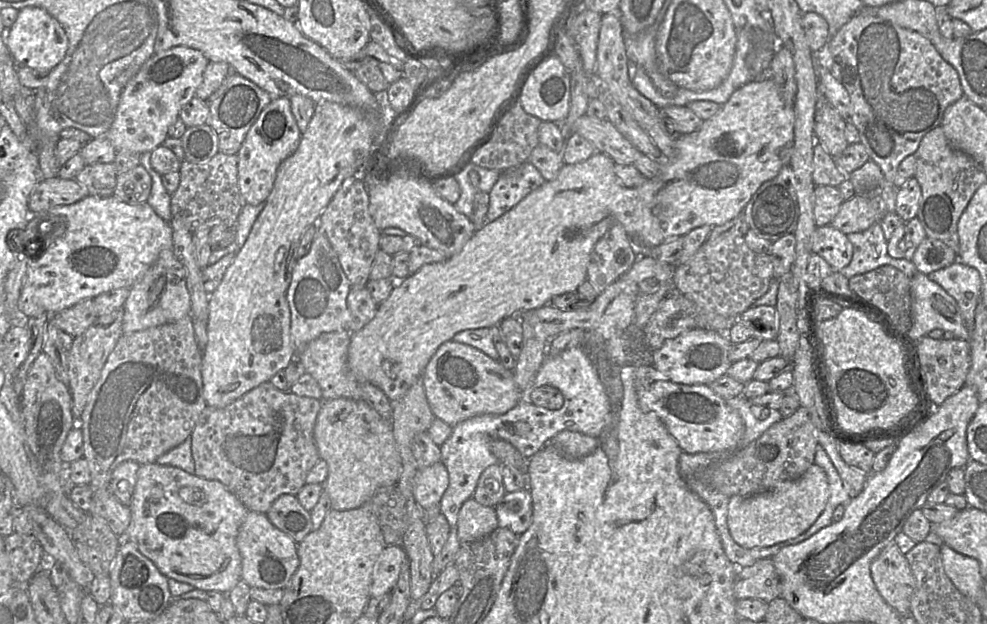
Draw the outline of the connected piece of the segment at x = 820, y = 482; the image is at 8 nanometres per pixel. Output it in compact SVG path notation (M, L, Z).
M812 464L799 478L750 496L735 495L728 505L727 524L733 540L743 548L770 547L804 533L823 512L830 491L825 471Z

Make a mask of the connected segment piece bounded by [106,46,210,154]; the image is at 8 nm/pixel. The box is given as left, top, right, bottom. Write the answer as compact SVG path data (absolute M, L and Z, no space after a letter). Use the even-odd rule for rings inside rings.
M175 46L154 53L126 83L107 139L118 151L152 152L168 137L168 128L179 118L181 108L194 96L210 61L198 50Z

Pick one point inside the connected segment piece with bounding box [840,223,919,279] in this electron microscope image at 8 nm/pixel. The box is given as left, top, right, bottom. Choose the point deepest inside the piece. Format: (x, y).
(870, 251)

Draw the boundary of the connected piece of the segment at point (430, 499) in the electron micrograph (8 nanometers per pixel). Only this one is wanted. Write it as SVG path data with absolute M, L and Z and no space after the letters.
M442 462L419 468L414 477L414 497L421 509L439 505L449 485L449 475Z

